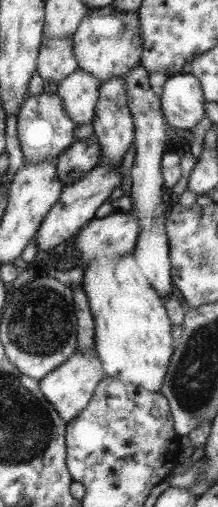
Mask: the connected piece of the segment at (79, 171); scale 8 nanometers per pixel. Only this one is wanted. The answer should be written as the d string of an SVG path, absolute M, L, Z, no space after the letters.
M94 136L71 142L55 159L58 180L66 186L83 177L100 163L99 152L99 144Z

